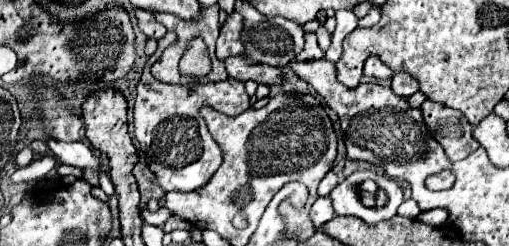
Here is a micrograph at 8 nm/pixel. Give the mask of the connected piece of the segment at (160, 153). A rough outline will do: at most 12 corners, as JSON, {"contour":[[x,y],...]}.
{"contour":[[237,79],[137,83],[133,125],[165,191],[195,191],[223,163],[199,107],[239,115]]}

